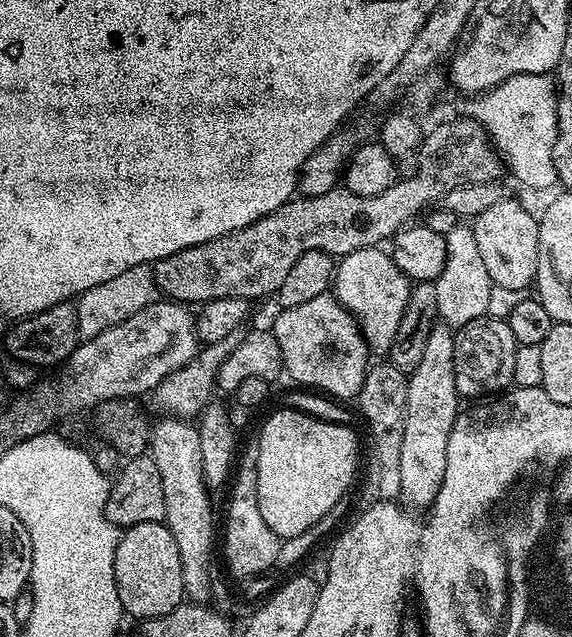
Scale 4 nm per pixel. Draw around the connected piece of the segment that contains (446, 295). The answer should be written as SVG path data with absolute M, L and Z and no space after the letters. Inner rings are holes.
M459 223L450 233L446 233L445 242L447 243L447 263L435 282L437 316L450 329L456 331L490 312L489 300L492 299L493 293L495 294L495 286L491 275L487 275L487 267L479 255L475 235L468 224Z

